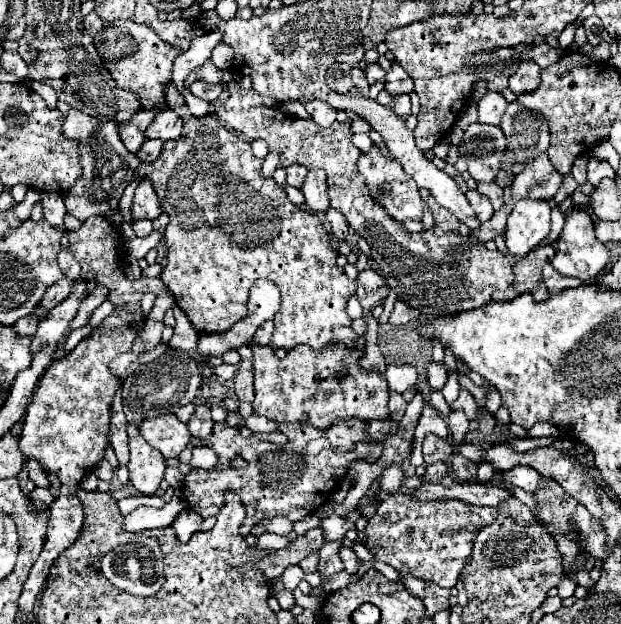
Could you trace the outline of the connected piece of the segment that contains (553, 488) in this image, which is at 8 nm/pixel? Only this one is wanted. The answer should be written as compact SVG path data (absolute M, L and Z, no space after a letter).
M545 477L535 491L535 499L541 509L541 517L551 525L551 531L563 533L575 541L575 537L571 537L571 525L567 525L567 521L571 519L577 501L569 493L565 493L559 483Z

